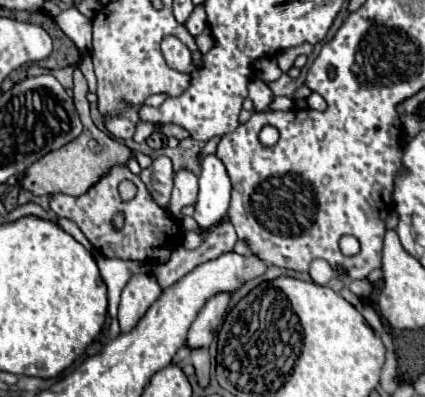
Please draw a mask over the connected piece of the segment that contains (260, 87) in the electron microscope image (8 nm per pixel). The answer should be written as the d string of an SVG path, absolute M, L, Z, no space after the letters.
M250 79L250 83L248 83L248 97L252 99L252 103L254 103L254 107L258 111L268 111L270 101L274 99L272 91L268 89L268 85L264 81L260 81L260 79Z

